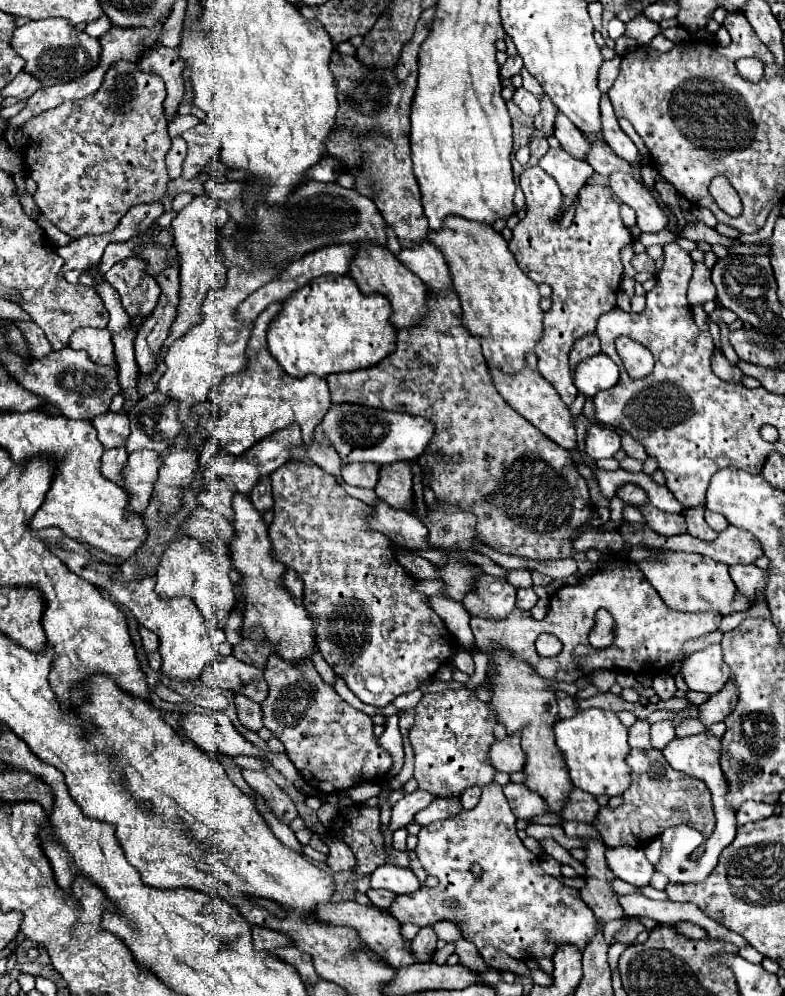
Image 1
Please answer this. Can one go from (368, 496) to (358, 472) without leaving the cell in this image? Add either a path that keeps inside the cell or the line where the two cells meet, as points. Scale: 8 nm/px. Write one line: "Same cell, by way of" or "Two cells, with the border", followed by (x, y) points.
Two cells, with the border (341, 476), (342, 479), (344, 479), (344, 481), (348, 483), (348, 485), (364, 489), (374, 489)

